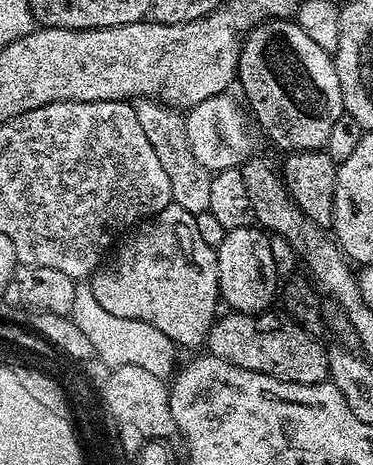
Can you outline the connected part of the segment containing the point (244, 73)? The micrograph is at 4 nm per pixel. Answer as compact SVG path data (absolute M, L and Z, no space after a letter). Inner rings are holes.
M274 18L268 22L260 22L250 30L241 44L237 76L239 87L245 93L244 101L256 125L257 122L261 125L262 132L281 152L325 149L327 136L331 136L335 120L339 120L339 116L345 113L343 92L339 88L339 76L335 72L332 53L319 48L319 44L315 44L315 40L311 40L311 36L307 36L307 32L299 28L296 20Z

